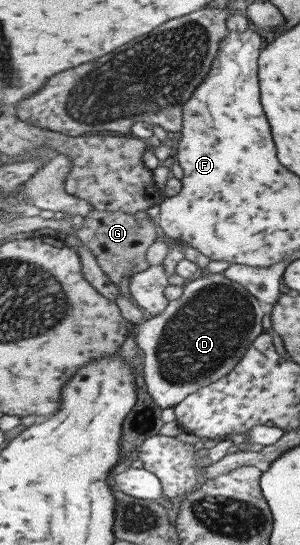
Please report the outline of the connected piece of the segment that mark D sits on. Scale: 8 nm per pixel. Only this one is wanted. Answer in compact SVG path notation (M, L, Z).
M224 272L218 274L211 274L204 278L195 277L184 285L183 295L179 299L174 299L159 315L152 316L152 318L145 319L142 323L133 329L134 342L144 353L144 381L149 389L149 394L153 396L155 403L162 409L169 409L179 406L187 396L193 395L195 391L199 391L202 387L211 385L219 381L223 376L226 376L238 363L241 358L246 354L246 351L253 345L253 342L263 334L263 317L265 311L261 309L261 301L259 301L246 287L243 287L236 281L231 281Z

